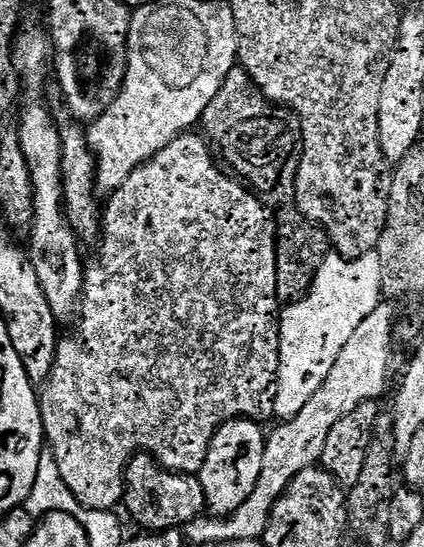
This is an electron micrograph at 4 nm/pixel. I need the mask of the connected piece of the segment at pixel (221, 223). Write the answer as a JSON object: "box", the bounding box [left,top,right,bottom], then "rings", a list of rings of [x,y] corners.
{"box":[40,134,280,512],"rings":[[[183,134],[183,135],[181,135],[181,136],[177,136],[177,137],[176,137],[176,138],[175,138],[175,140],[173,140],[173,141],[172,141],[172,142],[168,142],[168,146],[164,146],[164,148],[163,148],[163,149],[162,149],[162,150],[160,150],[160,151],[159,151],[159,152],[157,152],[157,154],[155,154],[155,156],[154,156],[154,157],[152,157],[152,158],[151,158],[151,160],[150,160],[150,161],[148,161],[148,162],[147,162],[147,164],[142,164],[142,165],[141,165],[141,166],[139,166],[139,168],[138,168],[138,169],[137,169],[137,170],[136,170],[136,171],[135,171],[135,172],[133,172],[133,173],[132,173],[132,175],[130,175],[130,176],[129,176],[129,177],[128,177],[128,178],[127,178],[127,180],[126,180],[126,181],[125,181],[125,182],[124,182],[124,183],[122,183],[122,185],[121,185],[121,186],[119,186],[119,188],[118,188],[118,189],[117,189],[117,190],[115,190],[115,192],[114,192],[114,193],[112,193],[112,195],[111,195],[111,196],[110,196],[110,197],[109,197],[109,199],[107,199],[107,200],[110,200],[110,201],[108,201],[108,202],[107,202],[107,204],[106,204],[106,208],[105,208],[105,204],[104,204],[104,232],[105,232],[105,228],[106,228],[106,237],[104,237],[104,238],[103,238],[103,240],[102,240],[102,260],[98,260],[98,261],[96,261],[96,262],[95,262],[95,264],[94,264],[94,265],[92,265],[92,266],[90,266],[90,265],[89,265],[89,267],[87,267],[87,268],[86,268],[86,269],[85,269],[85,280],[84,280],[84,281],[83,281],[83,283],[82,283],[82,292],[81,292],[81,297],[80,297],[80,315],[81,315],[81,314],[82,314],[82,317],[80,317],[80,318],[79,318],[79,320],[78,320],[78,329],[76,329],[76,330],[75,330],[75,332],[74,332],[74,336],[66,336],[66,335],[63,335],[63,336],[62,336],[62,337],[61,337],[61,339],[59,339],[59,341],[58,341],[58,353],[57,353],[57,354],[55,354],[55,355],[54,355],[54,369],[53,369],[53,370],[51,370],[51,372],[50,372],[50,377],[48,377],[48,378],[47,378],[47,380],[45,380],[45,382],[44,382],[44,387],[43,387],[43,388],[46,388],[46,389],[44,389],[44,390],[43,390],[43,389],[41,389],[41,392],[40,392],[40,407],[41,407],[41,410],[42,410],[42,435],[43,435],[43,437],[44,437],[44,440],[45,440],[45,443],[46,443],[46,444],[47,444],[47,445],[48,445],[48,452],[49,452],[49,454],[50,454],[50,452],[51,452],[51,454],[52,454],[52,455],[54,455],[54,464],[55,464],[55,466],[56,466],[56,467],[58,467],[58,473],[56,473],[56,476],[57,476],[57,479],[58,479],[58,480],[59,480],[59,481],[60,481],[60,484],[61,484],[61,487],[62,487],[62,488],[63,488],[63,489],[65,489],[65,491],[67,491],[67,492],[70,492],[70,493],[71,493],[71,494],[72,494],[72,495],[74,495],[74,498],[75,498],[75,500],[77,500],[77,501],[78,501],[78,503],[79,503],[79,504],[81,504],[81,505],[82,505],[82,507],[83,507],[83,509],[86,509],[86,510],[89,510],[89,511],[91,511],[91,512],[108,512],[108,511],[111,511],[111,510],[114,510],[114,509],[117,509],[117,507],[116,507],[116,506],[117,506],[117,504],[118,504],[118,507],[119,507],[119,504],[120,504],[120,501],[121,501],[121,500],[122,500],[122,499],[123,499],[123,496],[124,496],[124,477],[125,477],[125,474],[126,474],[126,465],[127,465],[127,464],[129,464],[129,463],[130,463],[130,460],[131,460],[131,458],[133,458],[133,457],[134,457],[134,456],[137,456],[137,455],[139,455],[139,454],[145,454],[145,455],[148,455],[148,456],[153,456],[153,457],[154,457],[154,459],[155,459],[155,460],[157,460],[157,461],[158,461],[158,463],[159,463],[159,464],[161,464],[161,465],[162,465],[162,467],[163,467],[163,469],[165,469],[165,471],[168,471],[168,472],[177,472],[177,473],[179,473],[179,474],[197,474],[197,473],[199,473],[199,472],[201,472],[201,471],[202,471],[202,467],[203,467],[203,466],[204,466],[204,458],[205,458],[205,457],[206,457],[206,451],[207,451],[207,450],[208,450],[208,446],[209,446],[209,445],[210,445],[210,443],[211,443],[211,442],[212,442],[212,438],[213,438],[213,437],[214,437],[214,435],[215,435],[215,434],[216,434],[216,430],[217,430],[217,429],[218,429],[218,428],[219,428],[219,427],[220,427],[220,426],[224,426],[224,425],[225,425],[225,424],[227,424],[227,422],[228,422],[228,421],[230,421],[230,420],[252,420],[252,421],[255,421],[255,422],[262,422],[262,421],[265,421],[265,419],[264,419],[264,418],[265,418],[265,416],[266,416],[266,415],[267,415],[267,416],[268,416],[268,417],[269,417],[269,416],[270,416],[270,415],[271,415],[271,412],[272,412],[272,389],[273,389],[273,388],[274,388],[274,387],[275,387],[275,384],[276,384],[276,377],[277,377],[277,375],[278,375],[278,322],[279,322],[279,319],[280,319],[280,301],[279,301],[279,298],[278,298],[278,296],[277,296],[277,278],[276,278],[276,250],[275,250],[275,249],[274,249],[274,242],[275,242],[275,233],[276,233],[276,224],[275,224],[275,222],[274,222],[274,223],[273,223],[273,222],[272,222],[272,221],[270,221],[270,216],[269,216],[269,214],[268,214],[268,213],[266,213],[266,208],[265,208],[265,206],[264,206],[264,205],[262,205],[262,204],[261,204],[261,202],[260,202],[260,201],[258,201],[258,200],[261,200],[261,199],[259,199],[259,197],[258,197],[258,196],[257,196],[257,195],[255,195],[255,193],[254,193],[254,192],[253,192],[253,191],[250,191],[250,190],[247,190],[247,189],[246,189],[246,188],[245,188],[245,187],[243,187],[243,185],[242,185],[242,184],[241,184],[241,183],[239,183],[239,181],[238,181],[238,180],[237,180],[237,179],[234,179],[234,178],[231,178],[231,177],[230,177],[230,176],[229,176],[229,175],[227,175],[227,173],[226,173],[226,172],[225,172],[225,171],[223,171],[223,169],[222,169],[222,168],[221,168],[221,167],[219,167],[219,165],[218,165],[218,164],[217,164],[217,163],[216,163],[216,160],[215,160],[215,157],[214,157],[214,156],[213,156],[213,155],[212,155],[212,152],[211,152],[211,149],[210,149],[210,148],[209,148],[209,147],[208,147],[208,144],[207,144],[207,141],[206,141],[206,140],[205,140],[205,139],[203,139],[203,137],[202,137],[202,136],[201,136],[201,135],[198,135],[198,136],[199,136],[199,137],[198,137],[198,136],[194,136],[194,135],[195,135],[195,134]]]}

